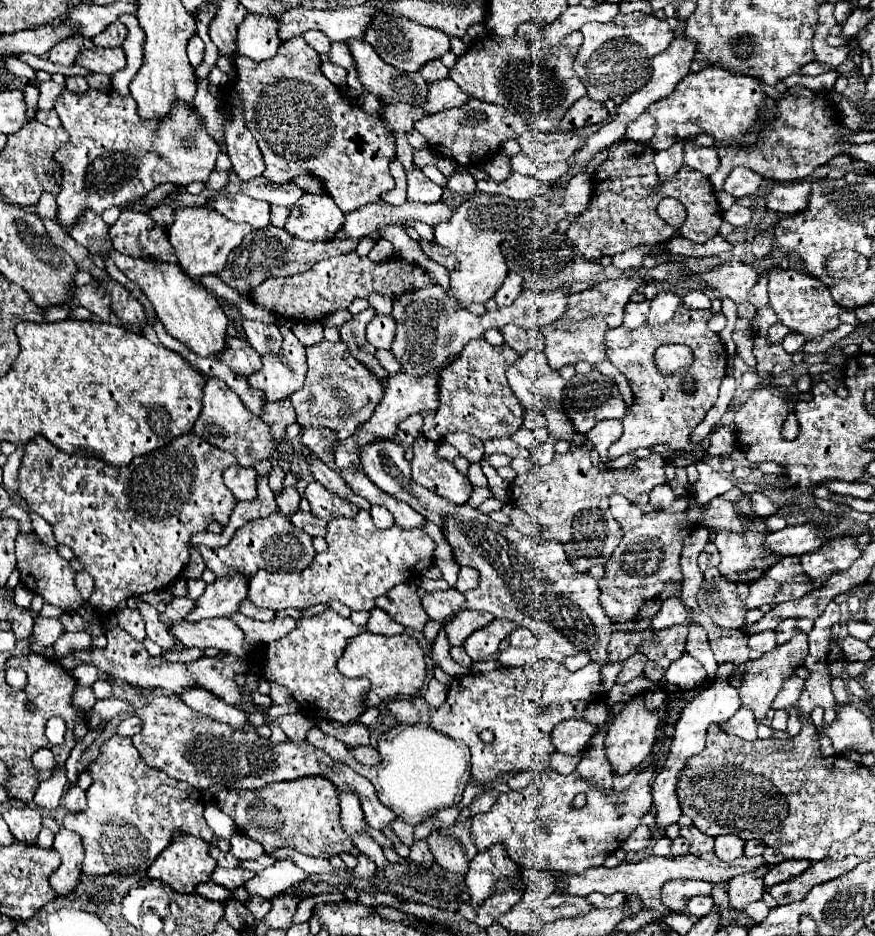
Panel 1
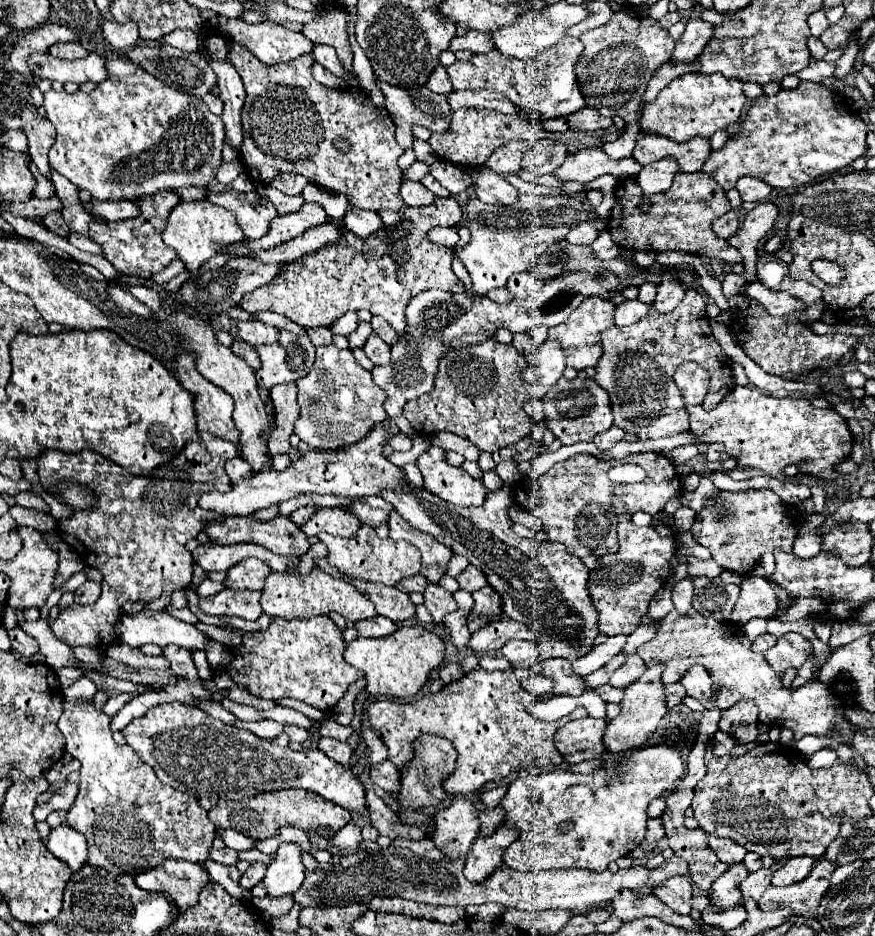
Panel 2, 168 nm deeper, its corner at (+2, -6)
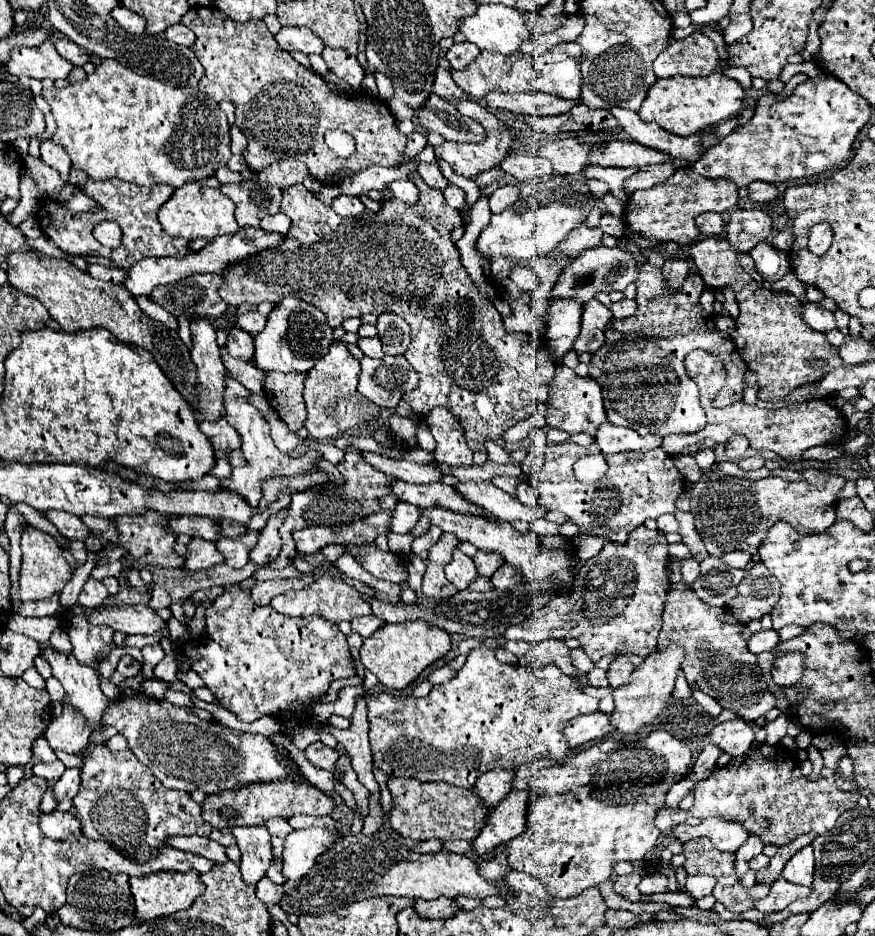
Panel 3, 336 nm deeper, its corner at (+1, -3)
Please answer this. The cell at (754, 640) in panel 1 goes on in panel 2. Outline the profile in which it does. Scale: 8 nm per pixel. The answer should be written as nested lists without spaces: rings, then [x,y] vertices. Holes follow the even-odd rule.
[[[765,633],[765,635],[759,635],[759,637],[753,641],[751,649],[753,649],[755,653],[765,653],[765,651],[767,651],[767,649],[771,649],[775,643],[777,643],[777,637],[773,637],[773,635]]]

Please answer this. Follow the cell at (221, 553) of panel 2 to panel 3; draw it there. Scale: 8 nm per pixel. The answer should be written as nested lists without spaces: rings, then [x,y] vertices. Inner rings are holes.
[[[192,538],[186,552],[186,568],[188,570],[206,570],[216,564],[222,564],[224,556],[216,548],[216,542],[208,542],[202,538]]]

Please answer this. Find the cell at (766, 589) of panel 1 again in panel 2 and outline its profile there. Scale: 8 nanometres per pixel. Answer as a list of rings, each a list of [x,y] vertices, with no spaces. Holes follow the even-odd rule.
[[[747,577],[741,583],[741,595],[733,607],[731,621],[747,623],[755,617],[771,619],[775,615],[775,591],[761,577]]]

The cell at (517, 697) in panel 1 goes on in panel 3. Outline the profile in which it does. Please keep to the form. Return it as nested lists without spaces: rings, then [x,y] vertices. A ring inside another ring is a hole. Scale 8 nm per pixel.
[[[488,646],[472,650],[462,670],[424,698],[368,692],[366,704],[370,748],[378,768],[390,776],[442,780],[468,790],[478,776],[494,768],[514,770],[532,760],[562,760],[570,752],[562,736],[566,722],[572,714],[598,710],[598,698],[586,696],[558,666],[508,666],[498,662]]]

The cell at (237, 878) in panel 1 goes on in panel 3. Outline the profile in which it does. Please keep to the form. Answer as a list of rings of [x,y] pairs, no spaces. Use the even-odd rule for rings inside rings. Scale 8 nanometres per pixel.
[[[266,826],[234,828],[234,838],[242,852],[242,860],[240,860],[242,880],[246,884],[256,886],[258,880],[264,878],[266,870],[270,868],[270,864],[274,860],[270,834],[268,834]]]

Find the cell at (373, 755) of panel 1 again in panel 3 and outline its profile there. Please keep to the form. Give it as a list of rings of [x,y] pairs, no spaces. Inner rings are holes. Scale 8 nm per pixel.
[[[388,778],[386,782],[392,794],[392,808],[390,808],[390,824],[396,832],[410,840],[474,840],[484,826],[484,818],[488,810],[476,798],[472,790],[456,788],[446,782],[420,782],[416,778]]]

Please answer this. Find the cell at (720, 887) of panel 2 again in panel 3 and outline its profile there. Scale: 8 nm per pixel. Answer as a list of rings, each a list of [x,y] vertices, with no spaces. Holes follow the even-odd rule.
[[[750,836],[750,838],[740,846],[740,850],[736,852],[736,864],[734,864],[738,878],[744,878],[744,874],[748,872],[748,862],[750,862],[756,854],[760,854],[762,848],[764,848],[764,844],[762,844],[762,840],[760,840],[758,836]]]

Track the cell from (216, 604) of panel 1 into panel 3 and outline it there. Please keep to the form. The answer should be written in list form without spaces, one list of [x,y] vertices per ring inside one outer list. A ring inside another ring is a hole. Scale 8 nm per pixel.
[[[286,510],[278,512],[276,516],[270,516],[266,528],[260,532],[258,544],[250,550],[250,562],[258,564],[258,566],[266,566],[266,564],[274,562],[274,558],[278,556],[280,546],[282,546],[282,540],[278,536],[278,528],[284,522],[284,518],[286,518]]]

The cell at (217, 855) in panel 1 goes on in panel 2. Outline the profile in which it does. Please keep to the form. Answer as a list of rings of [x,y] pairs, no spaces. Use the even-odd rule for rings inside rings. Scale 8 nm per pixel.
[[[93,701],[85,705],[63,703],[63,713],[57,727],[67,741],[65,751],[71,753],[77,761],[81,761],[79,793],[67,813],[67,823],[85,835],[89,847],[89,865],[107,869],[111,873],[135,877],[137,873],[145,873],[161,865],[165,859],[185,859],[193,863],[209,859],[207,851],[217,831],[207,817],[207,811],[199,807],[195,797],[161,783],[153,769],[141,763],[141,759],[137,757],[137,753],[133,753],[131,747],[117,745],[109,729],[109,717],[101,709],[95,709]]]

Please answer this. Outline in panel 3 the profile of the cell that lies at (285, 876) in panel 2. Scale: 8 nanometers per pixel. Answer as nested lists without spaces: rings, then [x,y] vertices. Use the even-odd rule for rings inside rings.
[[[322,828],[292,830],[284,840],[282,854],[282,876],[286,880],[298,880],[308,874],[316,864],[316,858],[324,852],[324,846],[330,842],[334,846],[340,836],[334,836]]]

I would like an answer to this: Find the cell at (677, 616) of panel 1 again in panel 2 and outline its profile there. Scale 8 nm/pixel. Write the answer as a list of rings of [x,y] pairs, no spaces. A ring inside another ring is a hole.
[[[687,577],[687,579],[681,579],[679,583],[675,583],[673,603],[675,603],[675,609],[679,613],[683,613],[685,609],[691,607],[691,601],[693,601],[693,581],[691,581],[691,577]]]

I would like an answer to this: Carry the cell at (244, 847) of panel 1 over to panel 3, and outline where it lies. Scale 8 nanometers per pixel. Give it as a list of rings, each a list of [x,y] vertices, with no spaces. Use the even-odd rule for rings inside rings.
[[[174,836],[174,838],[168,838],[166,840],[168,846],[174,846],[178,850],[184,850],[184,852],[192,852],[192,854],[198,854],[198,856],[204,856],[212,862],[228,862],[226,858],[226,848],[224,846],[218,846],[218,842],[210,840],[210,838],[204,838],[204,836]]]

